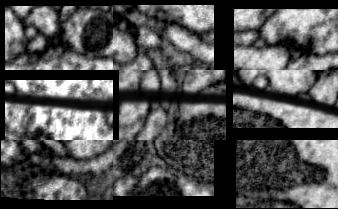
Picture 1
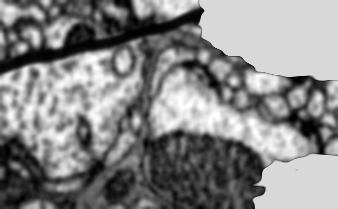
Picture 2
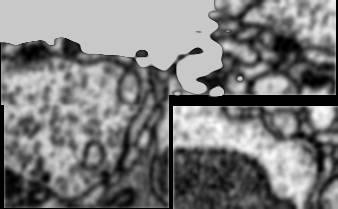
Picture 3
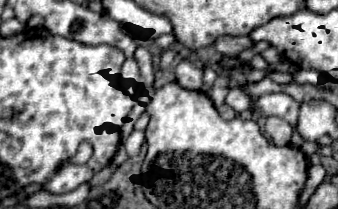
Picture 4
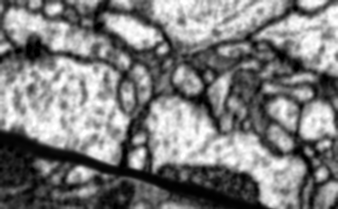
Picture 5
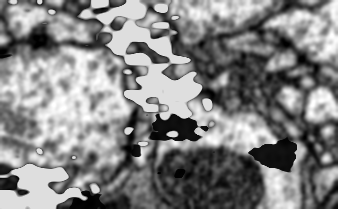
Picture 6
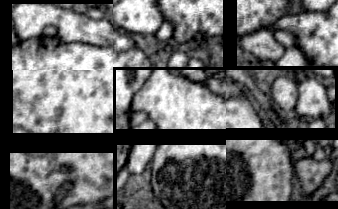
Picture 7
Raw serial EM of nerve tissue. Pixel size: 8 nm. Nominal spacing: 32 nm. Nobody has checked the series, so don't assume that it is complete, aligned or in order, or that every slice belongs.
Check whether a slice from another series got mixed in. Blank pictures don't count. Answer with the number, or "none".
none

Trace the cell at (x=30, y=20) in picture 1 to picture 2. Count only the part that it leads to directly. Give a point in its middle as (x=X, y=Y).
(x=28, y=30)

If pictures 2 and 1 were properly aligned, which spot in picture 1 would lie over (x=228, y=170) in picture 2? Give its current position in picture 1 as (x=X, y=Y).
(x=260, y=147)

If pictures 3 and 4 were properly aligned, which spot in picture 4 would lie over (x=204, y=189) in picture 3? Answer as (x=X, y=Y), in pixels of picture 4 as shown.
(x=191, y=190)

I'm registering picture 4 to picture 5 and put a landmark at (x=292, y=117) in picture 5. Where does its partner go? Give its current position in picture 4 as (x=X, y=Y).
(x=293, y=113)

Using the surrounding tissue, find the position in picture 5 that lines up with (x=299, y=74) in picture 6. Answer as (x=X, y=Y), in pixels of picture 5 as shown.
(x=296, y=84)

